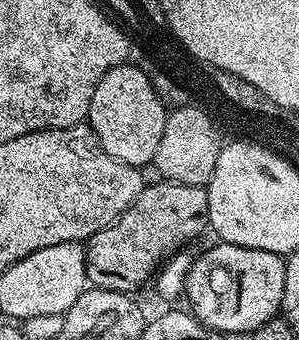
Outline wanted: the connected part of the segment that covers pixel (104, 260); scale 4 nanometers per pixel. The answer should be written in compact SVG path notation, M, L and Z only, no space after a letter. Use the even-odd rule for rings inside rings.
M155 180L155 183L144 185L143 191L129 204L129 208L116 222L109 223L96 234L91 235L85 243L87 251L87 280L92 287L100 286L106 290L135 292L143 281L152 277L153 271L170 255L178 251L186 242L191 242L204 229L208 229L207 213L209 196L206 186L177 184L166 180Z

